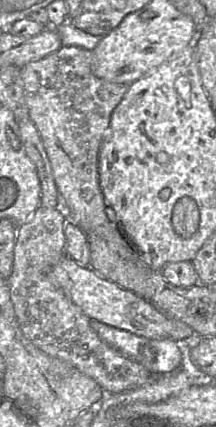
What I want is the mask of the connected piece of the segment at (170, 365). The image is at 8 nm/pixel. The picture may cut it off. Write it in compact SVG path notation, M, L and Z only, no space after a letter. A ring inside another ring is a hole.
M91 320L90 324L100 339L106 344L128 358L140 363L154 375L171 374L172 372L177 371L182 364L182 350L177 341L171 339L148 339L97 320Z

